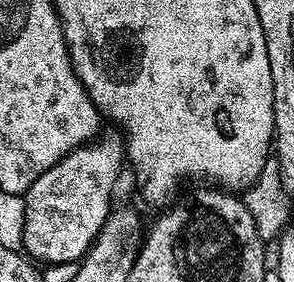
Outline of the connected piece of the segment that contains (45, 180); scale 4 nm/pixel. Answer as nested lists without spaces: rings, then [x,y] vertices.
[[[122,133],[96,137],[65,154],[23,195],[25,232],[23,250],[28,259],[42,264],[78,263],[94,244],[107,215],[113,209],[111,193],[125,167],[125,138]]]

